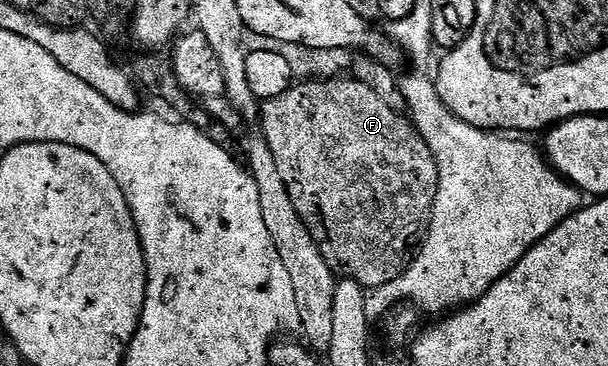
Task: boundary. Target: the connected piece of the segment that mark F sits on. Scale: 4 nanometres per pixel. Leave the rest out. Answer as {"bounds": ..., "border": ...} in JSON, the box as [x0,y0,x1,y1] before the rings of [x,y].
{"bounds":[258,77,438,289],"border":[[[345,77],[345,79],[316,79],[313,83],[299,83],[300,82],[297,82],[295,85],[289,87],[286,93],[282,93],[273,99],[263,100],[263,102],[260,103],[260,118],[258,120],[258,126],[260,126],[259,134],[266,141],[266,145],[270,147],[270,153],[272,153],[274,157],[274,165],[278,167],[278,174],[282,177],[282,181],[286,185],[286,193],[290,197],[290,201],[294,201],[294,209],[298,209],[301,221],[307,225],[309,233],[312,234],[314,241],[318,245],[320,256],[326,261],[326,265],[330,265],[333,275],[340,279],[353,279],[354,281],[358,281],[361,287],[365,289],[386,285],[390,281],[394,281],[394,277],[398,277],[402,274],[405,267],[411,263],[414,252],[419,248],[423,240],[424,232],[428,230],[428,223],[432,219],[432,210],[434,209],[434,197],[438,193],[438,165],[434,161],[434,157],[430,153],[426,141],[416,132],[416,126],[412,124],[411,118],[409,118],[407,114],[393,109],[386,100],[382,97],[378,97],[378,93],[374,93],[374,89],[370,89],[366,84],[359,83],[357,79],[351,77]]]}

